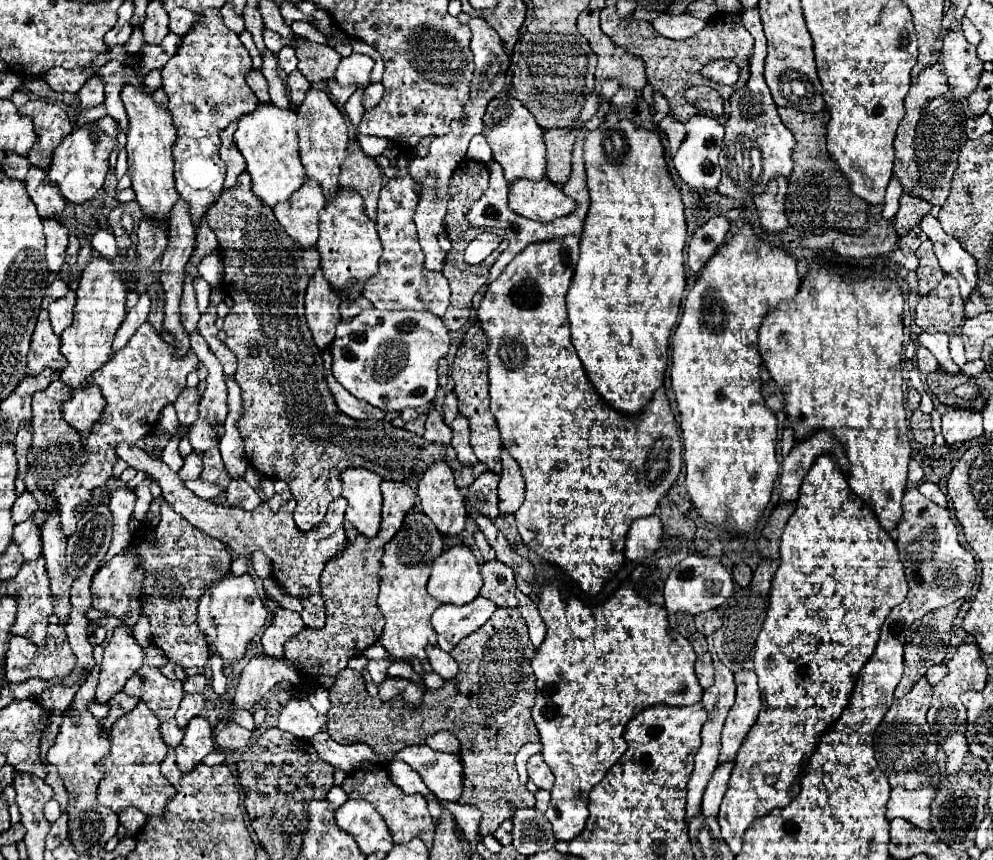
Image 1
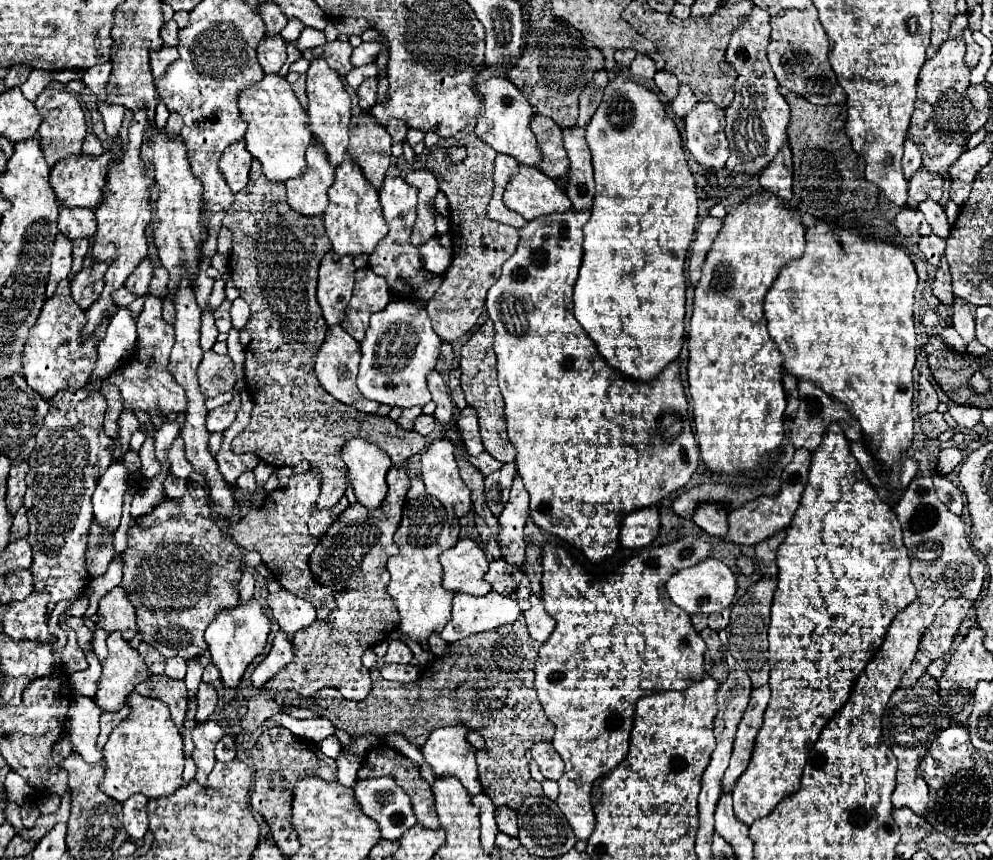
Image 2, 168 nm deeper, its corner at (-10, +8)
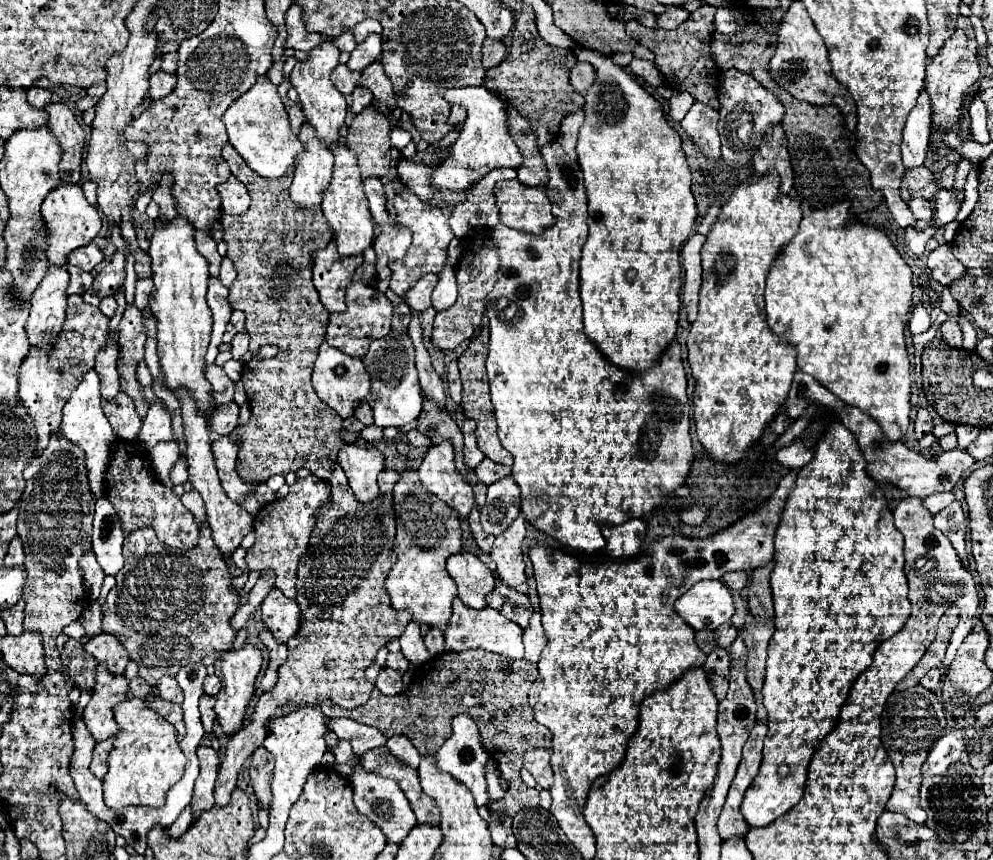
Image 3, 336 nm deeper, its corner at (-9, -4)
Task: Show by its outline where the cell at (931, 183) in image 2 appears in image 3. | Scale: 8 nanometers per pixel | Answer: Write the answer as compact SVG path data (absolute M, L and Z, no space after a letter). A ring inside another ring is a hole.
M927 166L905 170L903 184L901 184L901 194L903 194L905 200L911 198L911 190L923 194L927 200L935 198L935 194L939 192L939 184L937 184L933 172Z

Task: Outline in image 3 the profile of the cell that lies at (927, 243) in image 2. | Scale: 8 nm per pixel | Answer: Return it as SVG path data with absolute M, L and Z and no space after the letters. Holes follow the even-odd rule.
M941 244L929 254L929 270L941 286L951 286L957 278L963 278L965 274L965 266L953 256L949 244Z

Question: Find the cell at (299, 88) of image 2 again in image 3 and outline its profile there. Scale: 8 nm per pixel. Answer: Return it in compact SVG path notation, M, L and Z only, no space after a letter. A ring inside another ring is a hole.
M283 98L283 104L285 104L285 110L287 110L287 114L289 114L289 122L291 122L291 130L295 132L295 134L299 134L299 128L301 128L301 124L305 122L305 116L303 116L303 110L293 102L293 100L289 100L289 98Z

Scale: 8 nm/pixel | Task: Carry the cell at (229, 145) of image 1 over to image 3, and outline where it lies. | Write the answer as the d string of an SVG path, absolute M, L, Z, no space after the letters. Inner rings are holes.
M231 176L225 184L217 186L217 192L221 196L223 214L245 214L247 212L249 192L235 176Z

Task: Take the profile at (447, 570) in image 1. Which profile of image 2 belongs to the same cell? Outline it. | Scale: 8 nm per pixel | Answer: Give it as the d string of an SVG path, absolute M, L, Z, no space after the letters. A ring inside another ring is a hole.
M470 538L458 540L452 548L440 554L442 586L452 592L464 592L470 596L484 596L492 586L484 580L488 570L488 558L484 550Z

